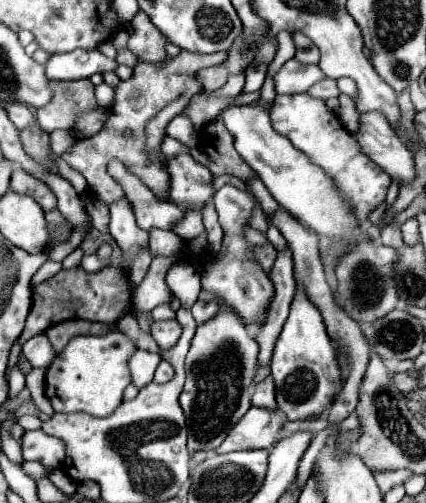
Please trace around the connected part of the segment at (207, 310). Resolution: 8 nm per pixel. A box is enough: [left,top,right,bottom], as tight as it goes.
[191,301,219,323]

